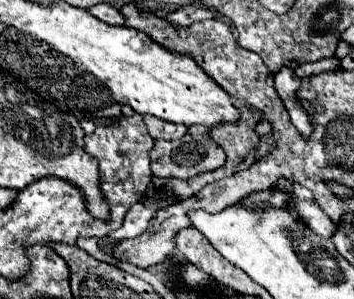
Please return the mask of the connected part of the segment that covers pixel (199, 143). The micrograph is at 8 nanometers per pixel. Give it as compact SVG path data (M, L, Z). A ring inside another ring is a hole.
M191 125L187 135L177 141L155 141L155 147L151 151L151 171L157 177L175 177L175 179L191 179L195 175L201 175L205 171L215 171L225 165L225 153L215 141L211 141L209 127L203 125Z

